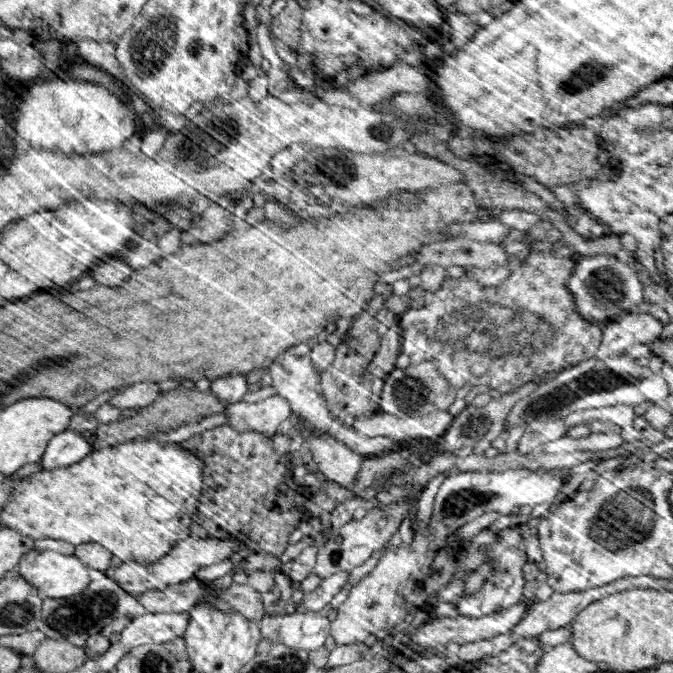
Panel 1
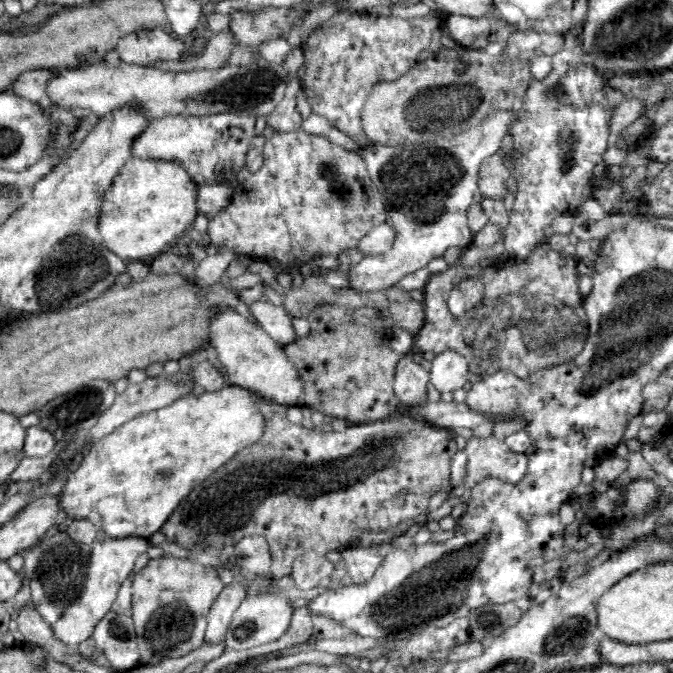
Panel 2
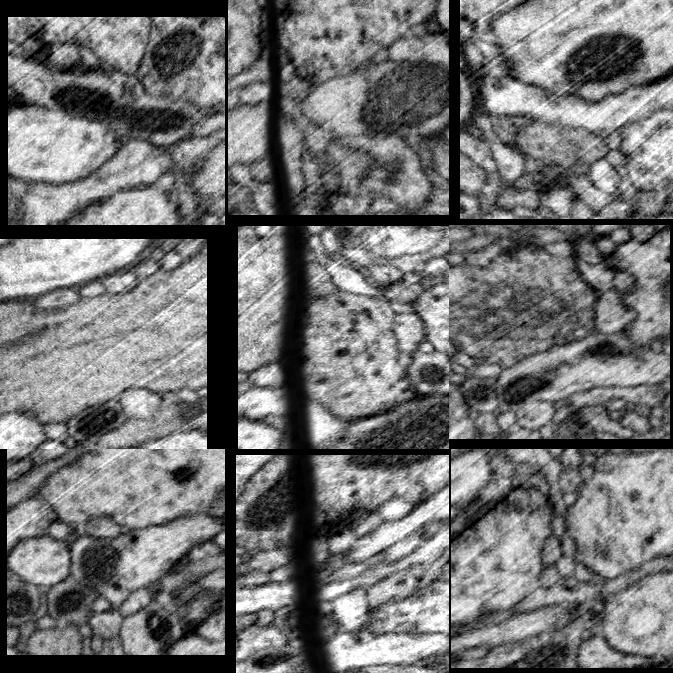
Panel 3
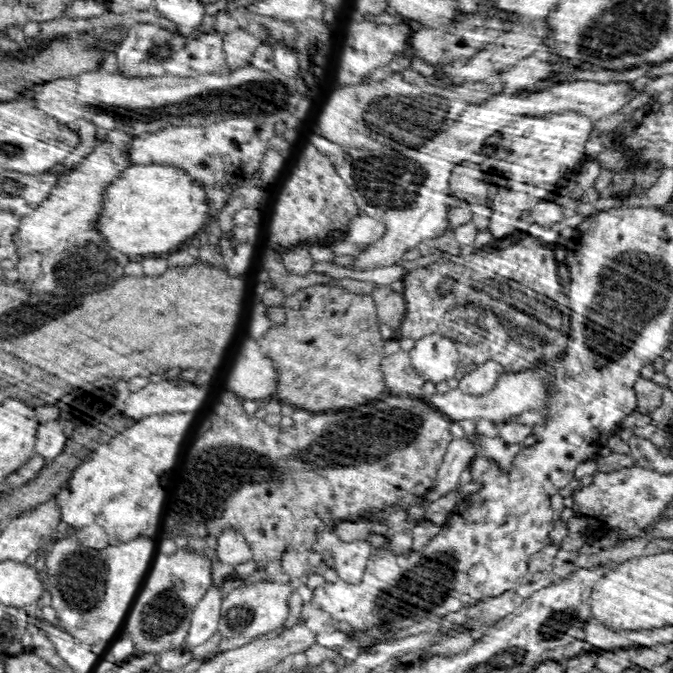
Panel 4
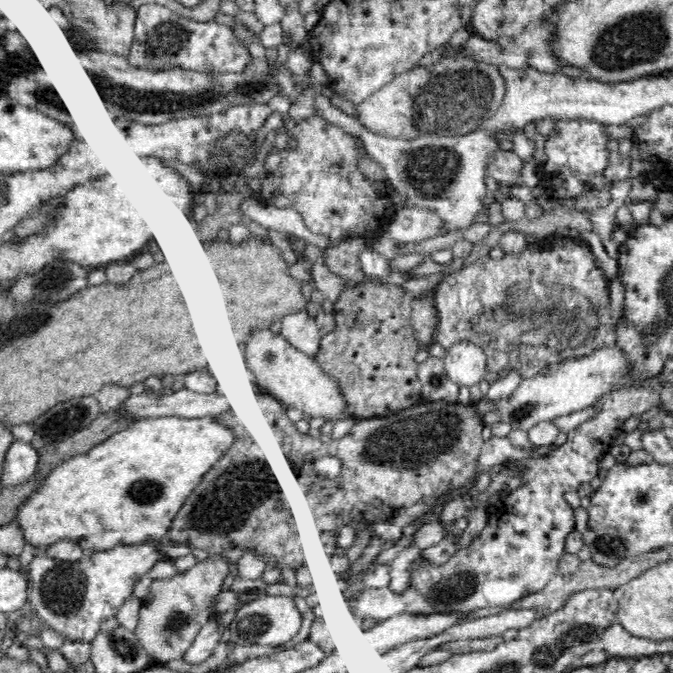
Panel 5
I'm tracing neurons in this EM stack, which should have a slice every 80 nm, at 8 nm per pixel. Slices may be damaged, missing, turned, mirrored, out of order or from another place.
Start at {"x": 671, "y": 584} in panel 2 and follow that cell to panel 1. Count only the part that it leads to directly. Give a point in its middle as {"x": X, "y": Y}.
{"x": 634, "y": 631}

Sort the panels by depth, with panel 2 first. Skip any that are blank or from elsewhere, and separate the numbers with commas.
2, 4, 5, 3, 1

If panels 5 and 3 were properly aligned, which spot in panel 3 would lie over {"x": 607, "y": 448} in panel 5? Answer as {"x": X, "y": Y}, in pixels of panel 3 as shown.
{"x": 593, "y": 433}

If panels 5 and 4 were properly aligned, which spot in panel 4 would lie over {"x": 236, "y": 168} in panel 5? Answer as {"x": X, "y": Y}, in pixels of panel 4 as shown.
{"x": 240, "y": 180}

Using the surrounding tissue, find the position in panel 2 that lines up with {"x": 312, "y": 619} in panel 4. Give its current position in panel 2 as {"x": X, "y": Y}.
{"x": 322, "y": 628}

